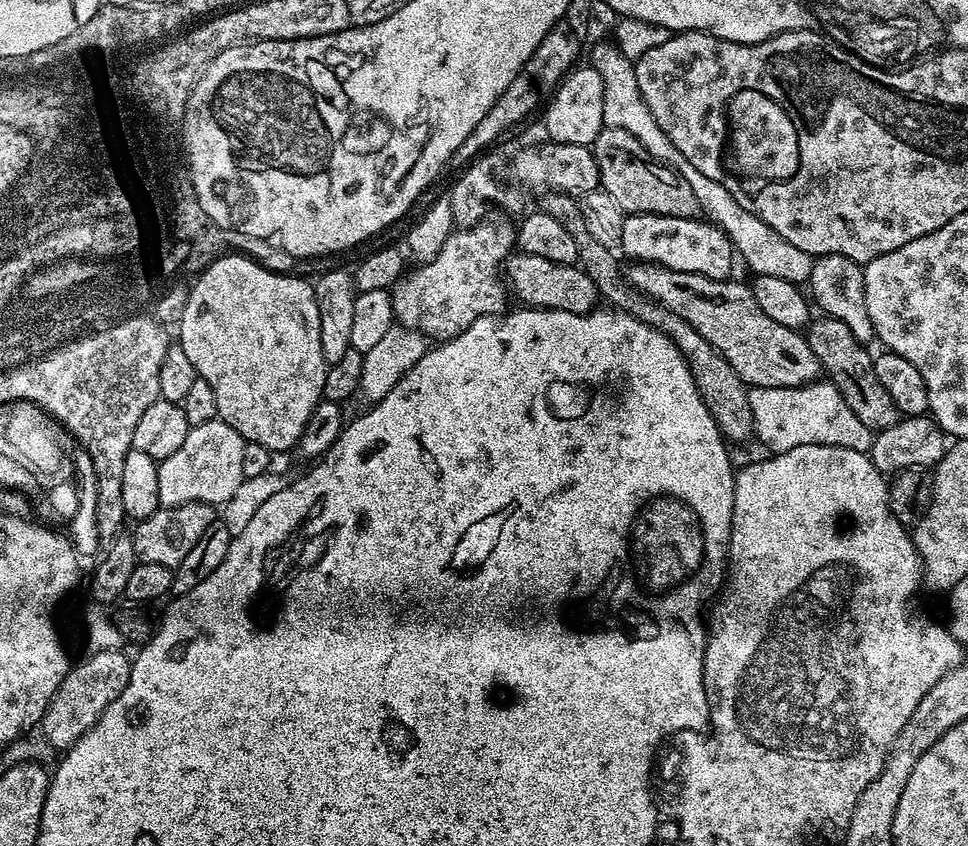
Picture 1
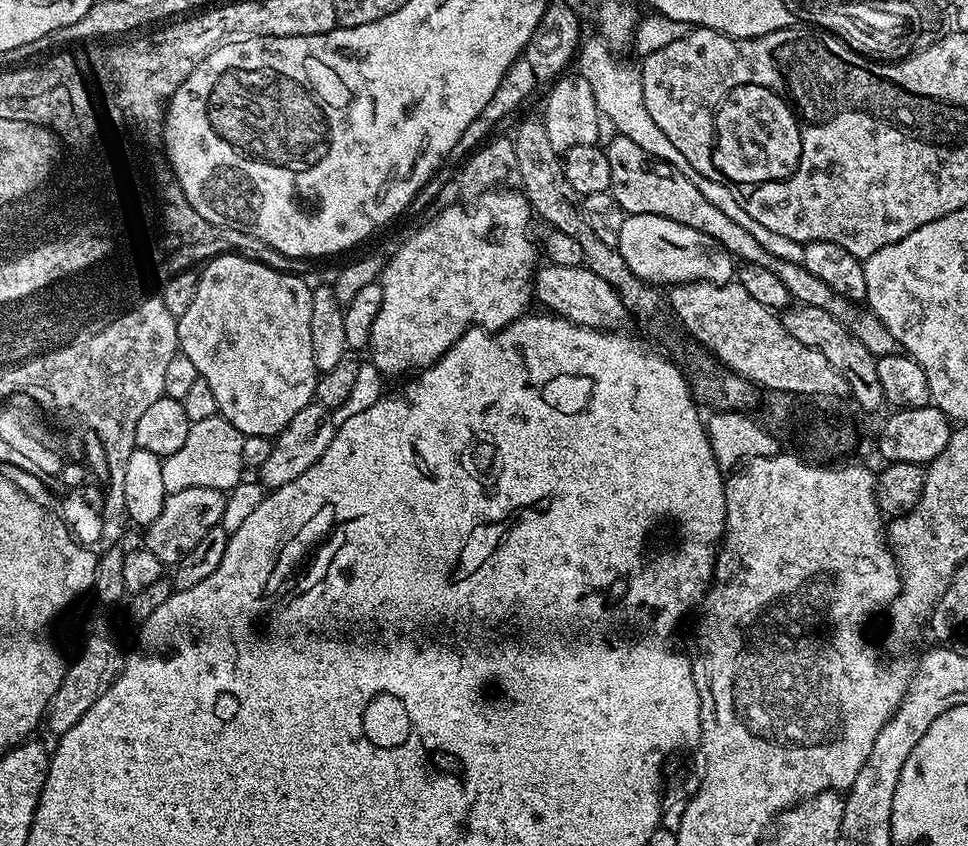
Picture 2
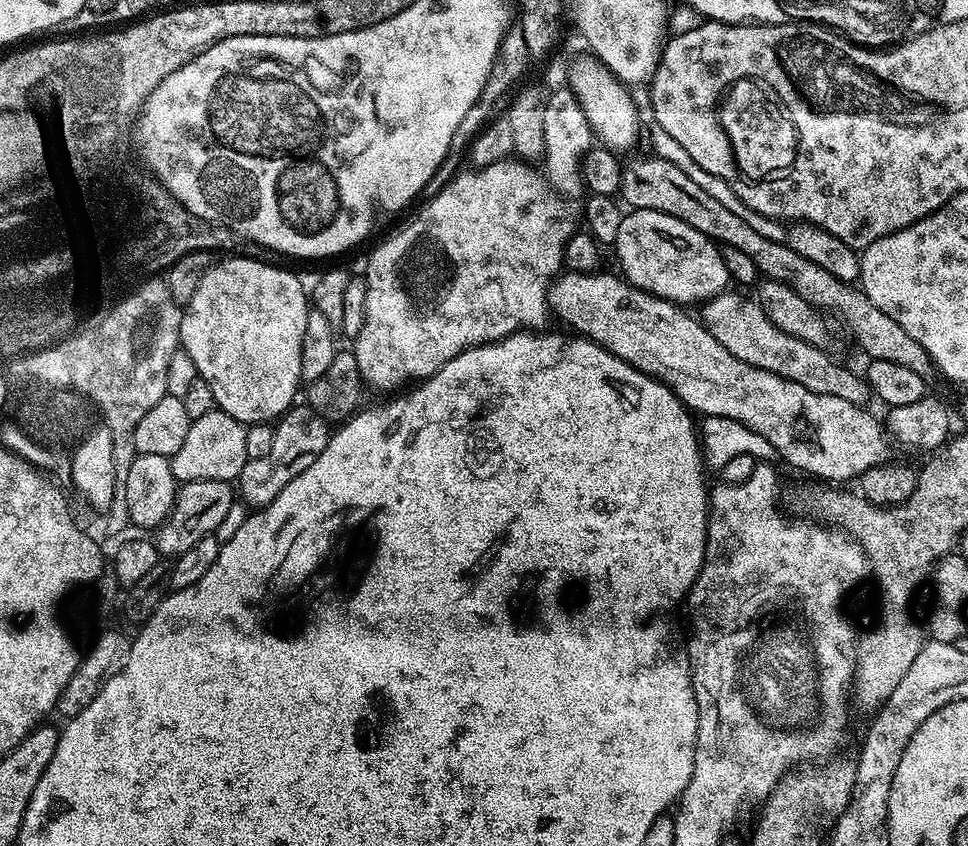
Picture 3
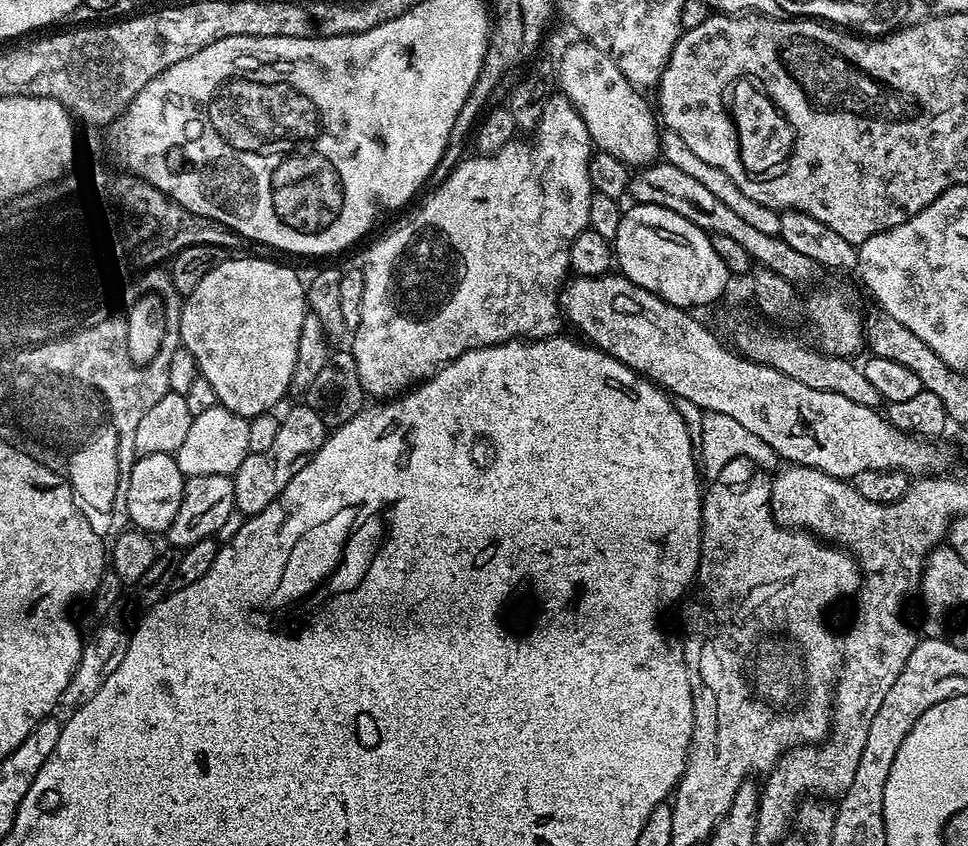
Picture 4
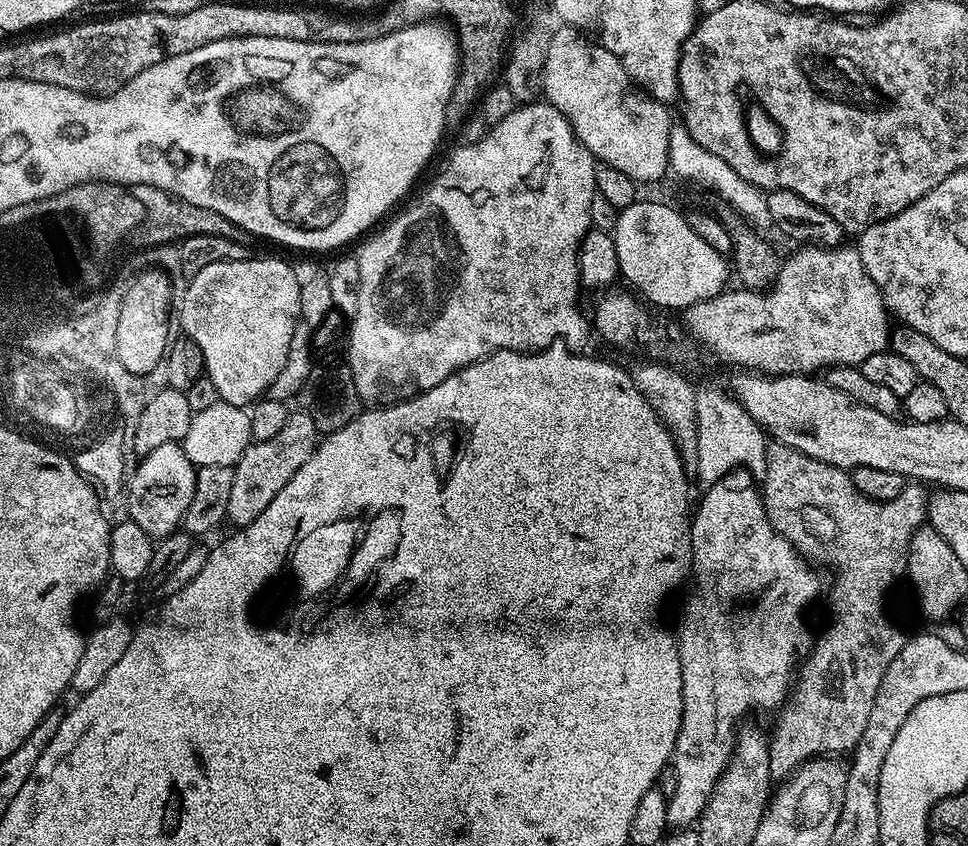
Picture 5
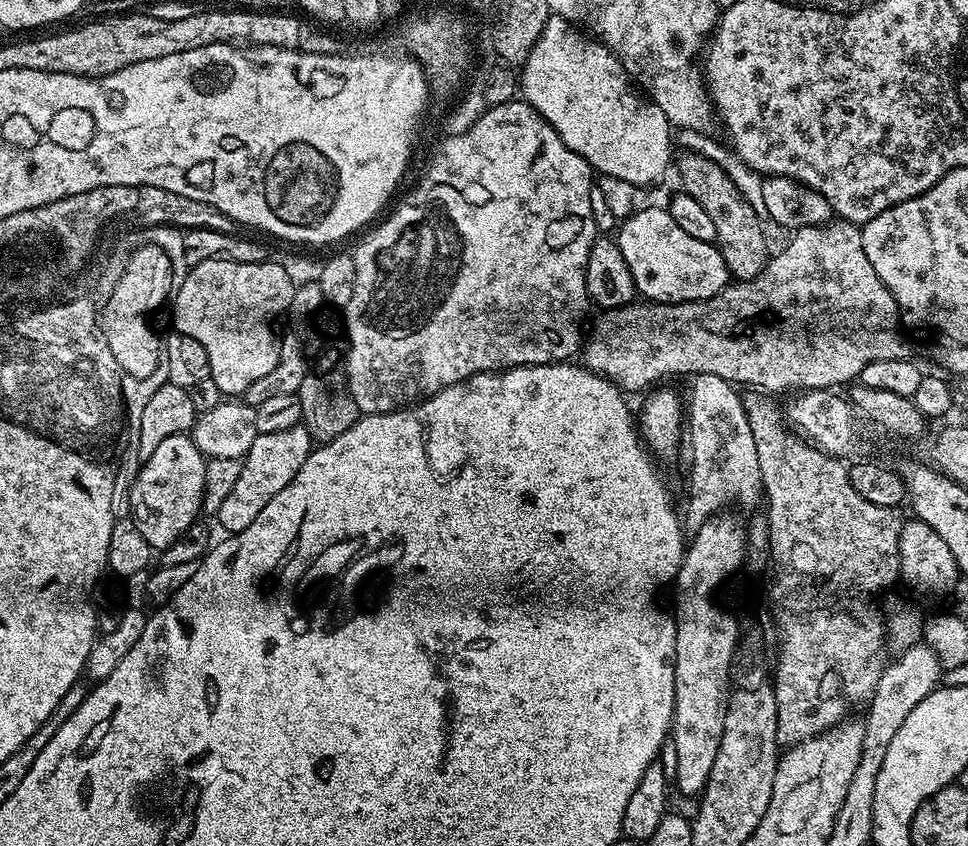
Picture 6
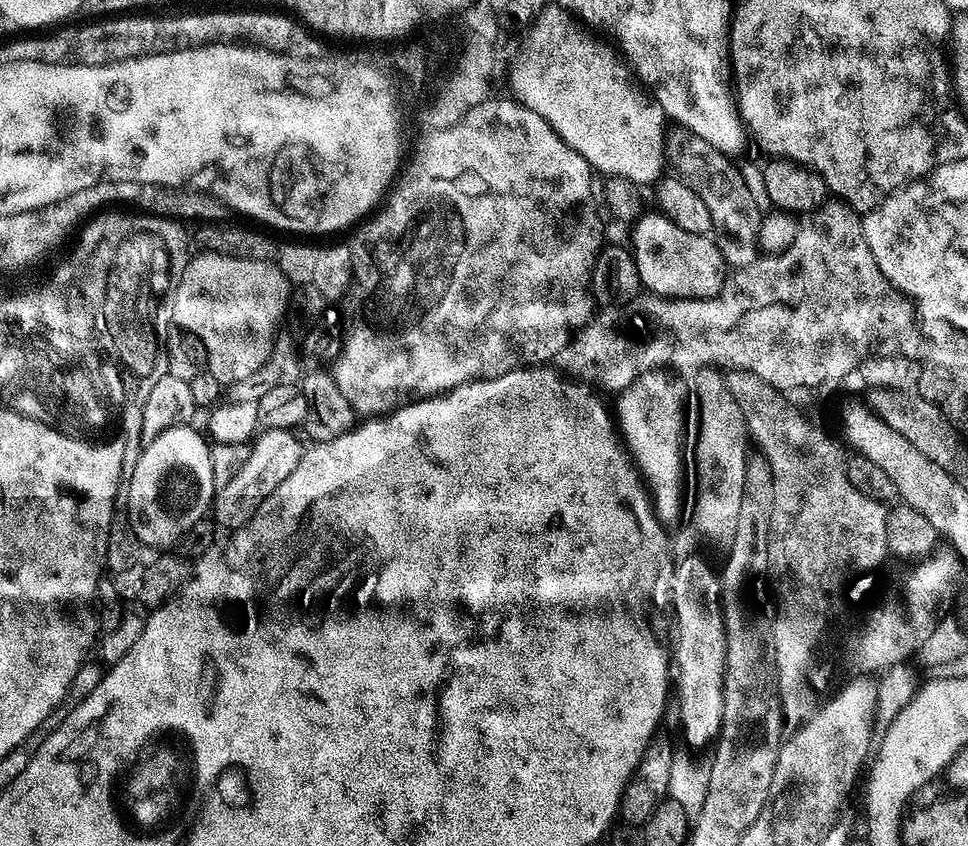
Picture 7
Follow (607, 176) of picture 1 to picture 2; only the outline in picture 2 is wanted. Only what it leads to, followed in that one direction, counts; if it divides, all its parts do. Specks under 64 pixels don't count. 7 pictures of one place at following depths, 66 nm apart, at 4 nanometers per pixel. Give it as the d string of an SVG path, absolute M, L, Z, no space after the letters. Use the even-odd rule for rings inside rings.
M619 134L613 137L613 140L606 144L610 158L610 193L625 214L630 216L654 214L670 218L674 222L682 222L682 226L690 226L690 230L698 230L714 238L737 261L744 260L740 262L745 265L766 266L766 270L774 270L774 274L782 278L782 286L786 286L789 297L797 305L809 304L838 318L838 322L846 326L846 330L850 330L850 334L854 334L854 338L858 338L858 342L862 342L862 346L866 346L866 350L870 350L872 356L877 358L894 356L901 351L894 334L890 334L890 330L886 330L884 323L867 307L857 306L845 296L838 295L834 289L826 286L826 282L822 282L822 278L810 274L810 270L806 270L803 263L795 264L774 258L774 254L767 252L758 242L758 238L754 238L754 234L746 230L746 226L738 226L734 218L722 214L722 210L718 210L718 206L714 206L714 202L710 202L710 198L706 198L706 194L702 194L702 190L698 190L698 186L694 186L694 182L690 182L686 174L682 174L665 160L647 156L642 146L638 146L638 142L630 142L630 138Z

